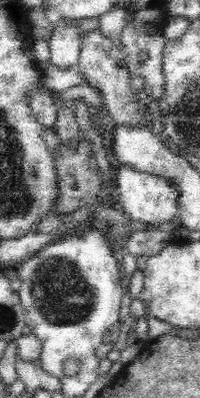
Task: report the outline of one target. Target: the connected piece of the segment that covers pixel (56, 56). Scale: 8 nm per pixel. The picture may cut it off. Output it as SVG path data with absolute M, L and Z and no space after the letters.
M61 17L61 21L55 23L53 37L49 41L49 49L51 49L49 61L61 71L77 67L81 57L81 37L83 31L81 27L77 27L77 21Z

